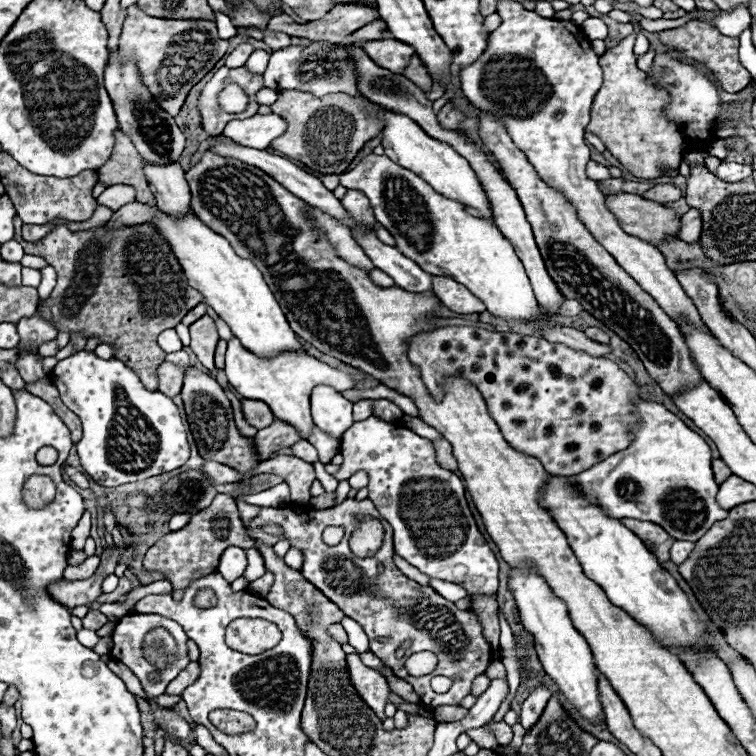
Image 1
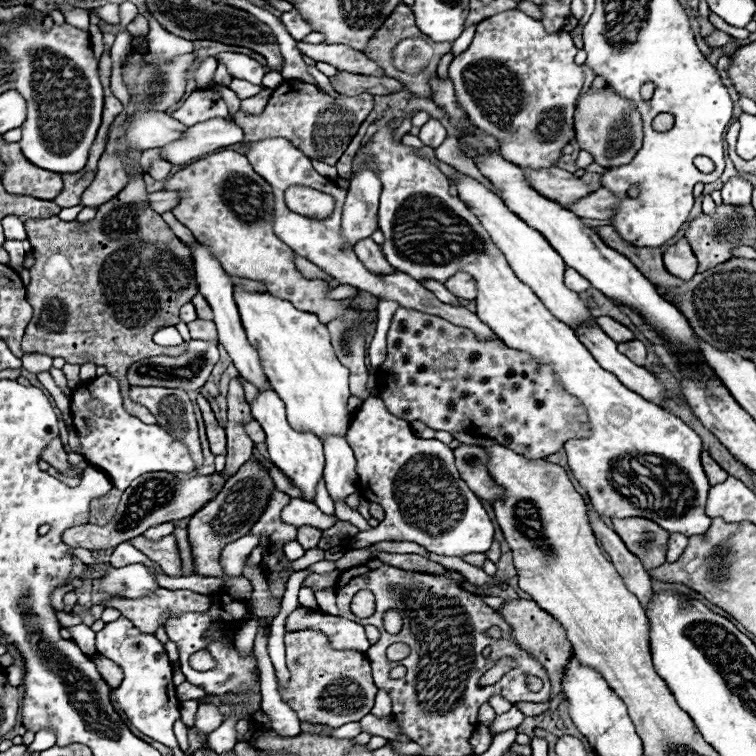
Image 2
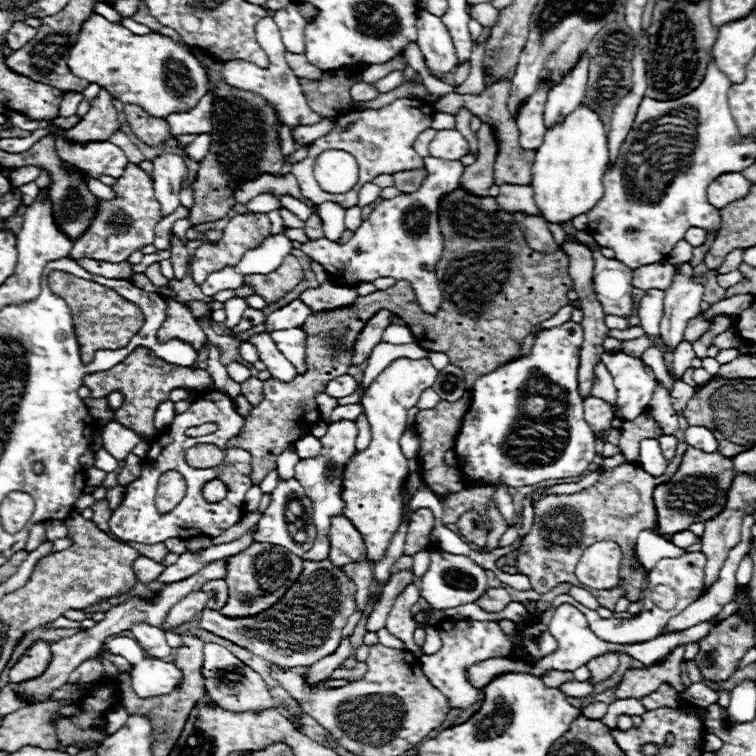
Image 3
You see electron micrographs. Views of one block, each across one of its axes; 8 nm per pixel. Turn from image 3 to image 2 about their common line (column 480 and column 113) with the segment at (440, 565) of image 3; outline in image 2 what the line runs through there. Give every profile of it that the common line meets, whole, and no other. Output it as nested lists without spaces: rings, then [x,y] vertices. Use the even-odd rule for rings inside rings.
[[[128,564],[124,568],[108,568],[102,578],[102,592],[106,596],[122,594],[124,598],[142,598],[148,590],[156,590],[158,582],[142,564]]]

